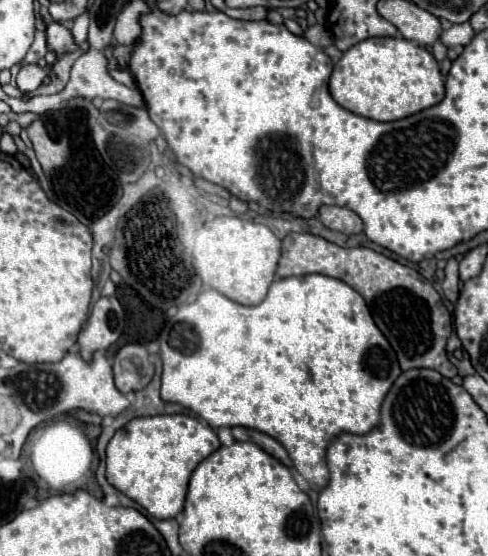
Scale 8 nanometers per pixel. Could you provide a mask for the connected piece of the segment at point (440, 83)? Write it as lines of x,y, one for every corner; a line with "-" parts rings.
372,36
346,50
332,70
328,88
342,108
378,122
412,116
444,98
444,80
434,56
400,36

